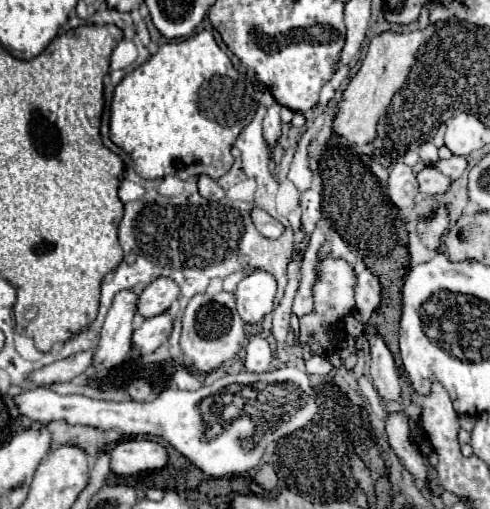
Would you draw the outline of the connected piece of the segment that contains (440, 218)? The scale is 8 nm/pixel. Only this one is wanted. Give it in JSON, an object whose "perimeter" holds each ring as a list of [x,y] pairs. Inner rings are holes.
{"perimeter":[[[438,209],[432,219],[418,221],[418,237],[426,247],[438,249],[440,235],[446,231],[446,227],[448,227],[448,213],[446,209]]]}

